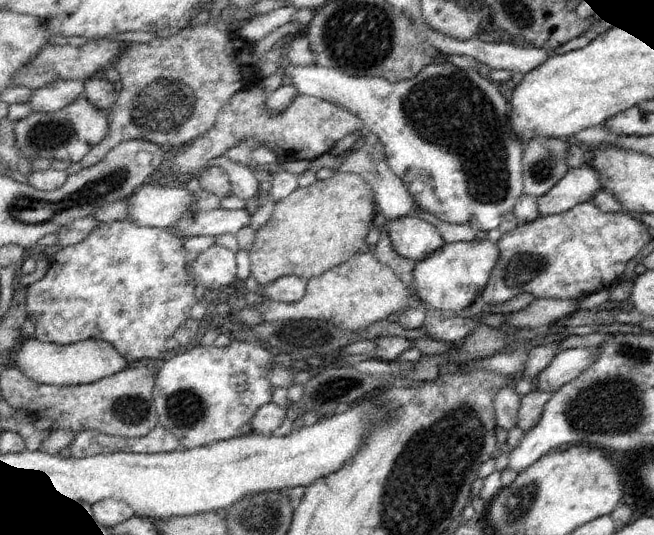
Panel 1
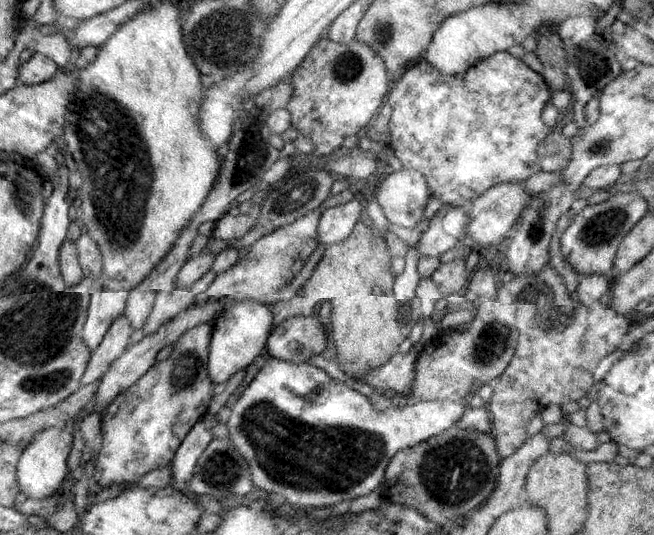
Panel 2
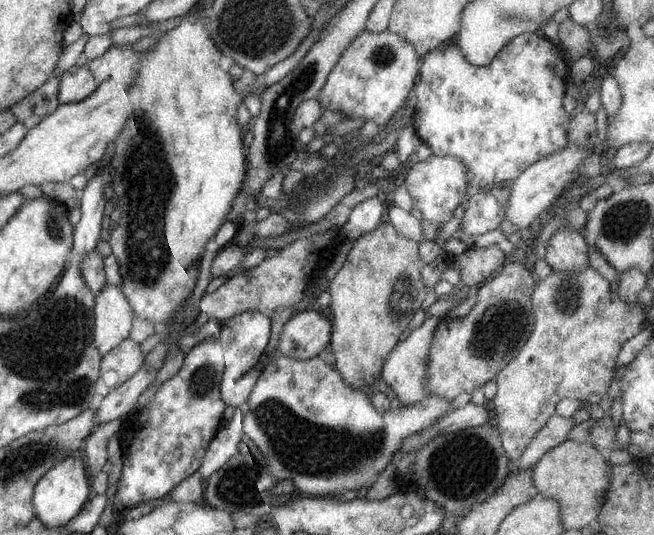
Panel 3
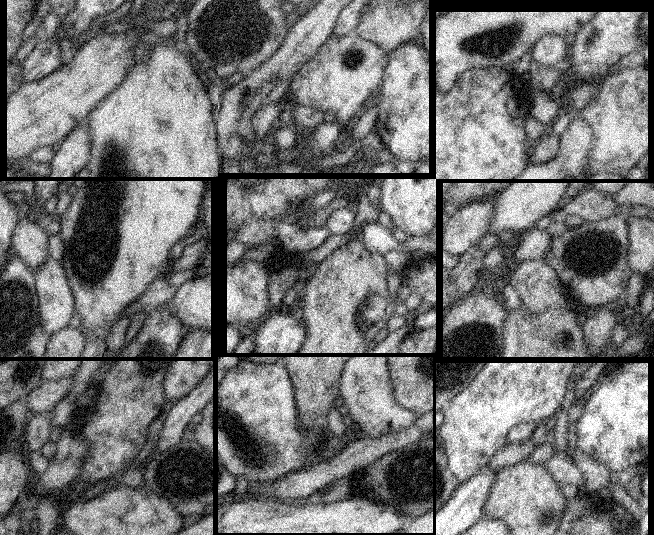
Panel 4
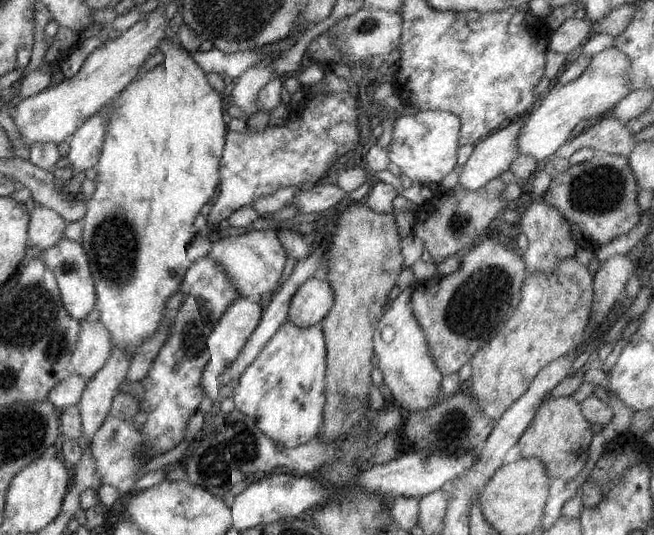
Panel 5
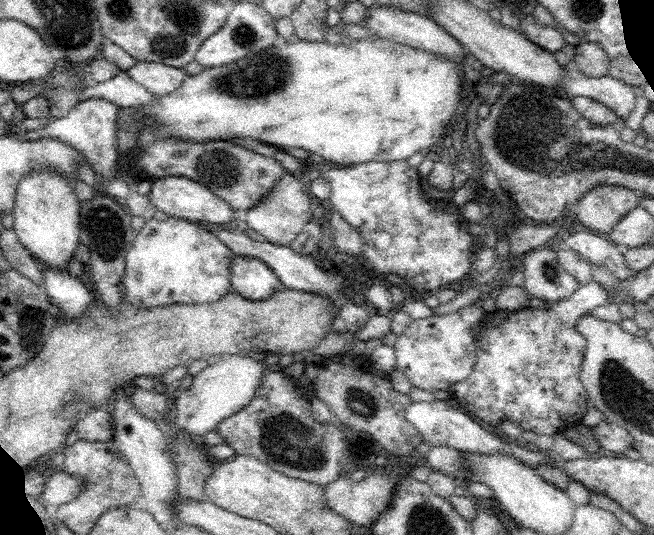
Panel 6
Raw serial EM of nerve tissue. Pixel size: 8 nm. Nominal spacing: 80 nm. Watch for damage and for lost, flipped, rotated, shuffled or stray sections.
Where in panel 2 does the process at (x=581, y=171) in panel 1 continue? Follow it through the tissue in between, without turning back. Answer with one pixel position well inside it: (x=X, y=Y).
(x=185, y=459)

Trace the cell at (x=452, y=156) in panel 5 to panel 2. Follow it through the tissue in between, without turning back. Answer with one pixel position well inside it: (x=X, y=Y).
(x=403, y=197)

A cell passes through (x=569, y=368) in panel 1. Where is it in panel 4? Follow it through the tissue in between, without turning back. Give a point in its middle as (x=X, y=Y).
(x=57, y=299)

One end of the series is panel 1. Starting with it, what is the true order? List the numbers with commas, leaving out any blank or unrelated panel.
1, 2, 3, 4, 5, 6

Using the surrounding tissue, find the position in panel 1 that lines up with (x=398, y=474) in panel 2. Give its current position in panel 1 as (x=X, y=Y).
(x=406, y=62)

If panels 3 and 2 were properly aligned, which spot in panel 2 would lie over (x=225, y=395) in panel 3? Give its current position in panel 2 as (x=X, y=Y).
(x=213, y=376)

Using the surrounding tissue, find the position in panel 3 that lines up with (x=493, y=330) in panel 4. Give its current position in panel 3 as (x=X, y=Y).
(x=527, y=307)

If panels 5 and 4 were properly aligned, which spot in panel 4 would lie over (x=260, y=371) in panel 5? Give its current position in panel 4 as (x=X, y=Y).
(x=222, y=401)

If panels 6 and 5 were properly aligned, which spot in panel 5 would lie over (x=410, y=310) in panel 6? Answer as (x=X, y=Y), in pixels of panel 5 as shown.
(x=383, y=155)

